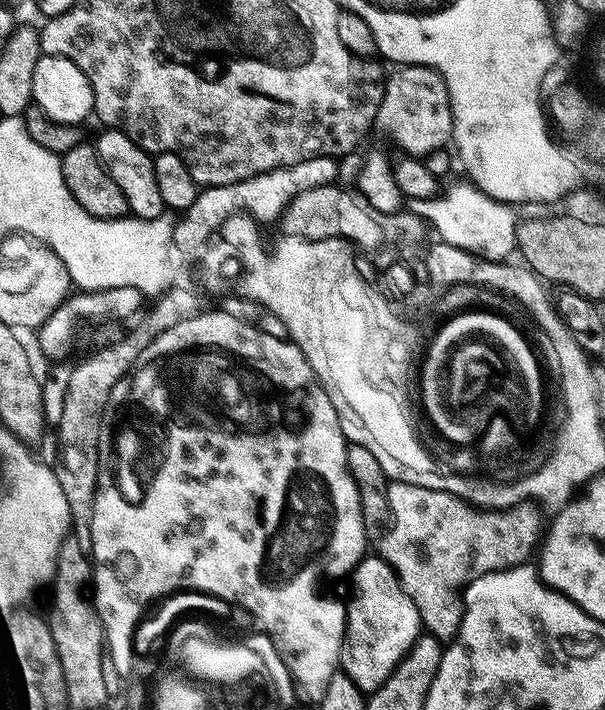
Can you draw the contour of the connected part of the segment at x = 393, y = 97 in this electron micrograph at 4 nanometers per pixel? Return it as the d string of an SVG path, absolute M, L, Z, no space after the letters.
M405 64L395 69L396 73L387 77L384 85L382 106L376 115L375 127L381 128L398 147L412 158L423 158L431 152L439 152L444 143L452 140L452 107L446 82L436 73L436 69L427 68L425 64Z

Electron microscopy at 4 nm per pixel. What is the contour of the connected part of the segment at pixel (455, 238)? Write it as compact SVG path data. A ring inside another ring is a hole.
M463 183L448 190L446 188L443 194L438 194L434 199L409 201L409 212L425 220L431 229L433 226L443 243L484 260L505 261L517 245L518 218L513 214L513 207L501 204L471 183Z

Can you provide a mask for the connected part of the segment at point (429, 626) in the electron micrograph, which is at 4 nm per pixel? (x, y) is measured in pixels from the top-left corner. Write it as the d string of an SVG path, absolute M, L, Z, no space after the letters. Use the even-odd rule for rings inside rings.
M401 480L389 483L388 497L392 523L378 542L378 555L394 570L398 582L402 582L402 590L410 594L410 602L418 606L423 631L441 642L451 642L460 633L464 617L464 589L487 572L501 572L503 568L517 568L525 563L542 540L541 509L532 502L499 510L480 508L449 492L430 490Z

